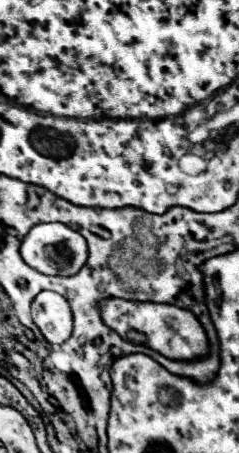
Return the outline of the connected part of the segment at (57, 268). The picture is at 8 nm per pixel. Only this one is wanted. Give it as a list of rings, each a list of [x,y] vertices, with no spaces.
[[[37,224],[29,230],[29,234],[21,242],[21,256],[23,260],[41,274],[55,274],[55,276],[73,276],[77,274],[83,264],[87,262],[87,242],[85,238],[71,230],[65,224]]]

